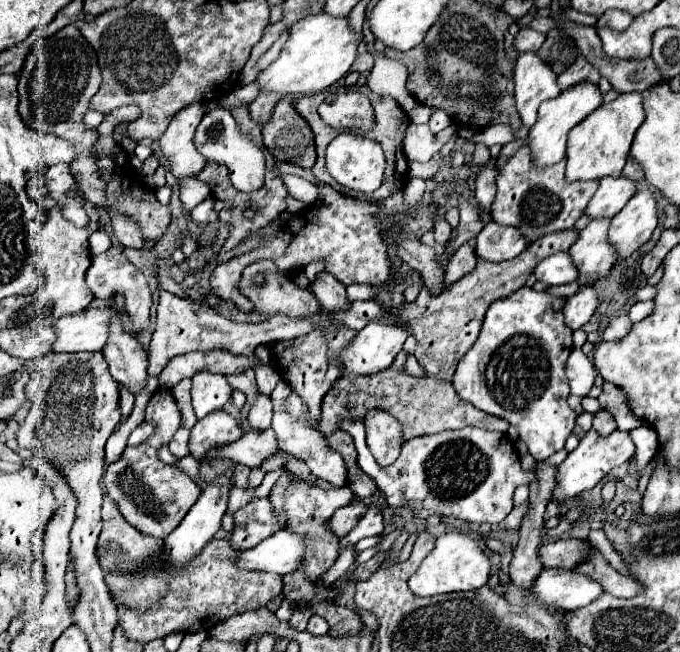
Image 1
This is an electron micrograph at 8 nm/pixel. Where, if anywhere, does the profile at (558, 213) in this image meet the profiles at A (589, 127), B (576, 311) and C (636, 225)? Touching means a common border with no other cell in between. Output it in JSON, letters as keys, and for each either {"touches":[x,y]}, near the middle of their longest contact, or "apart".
{"A":{"touches":[575,181]},"B":"apart","C":"apart"}

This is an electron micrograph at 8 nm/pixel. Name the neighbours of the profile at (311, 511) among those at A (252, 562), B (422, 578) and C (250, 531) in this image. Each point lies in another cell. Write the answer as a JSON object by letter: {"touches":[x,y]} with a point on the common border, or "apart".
{"A":{"touches":[304,543]},"B":"apart","C":{"touches":[276,512]}}

